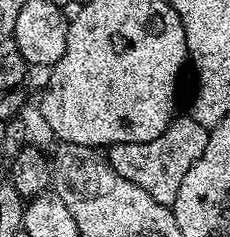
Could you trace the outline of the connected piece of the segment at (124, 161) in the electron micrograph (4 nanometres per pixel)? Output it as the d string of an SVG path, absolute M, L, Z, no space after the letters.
M184 114L180 120L173 119L168 129L158 138L150 142L126 142L125 144L114 144L107 149L108 164L126 182L134 182L134 186L142 186L154 198L154 202L167 204L176 203L178 190L182 190L182 182L186 179L186 173L190 166L202 158L202 150L206 150L209 129L203 128L198 122L192 120L191 116Z

